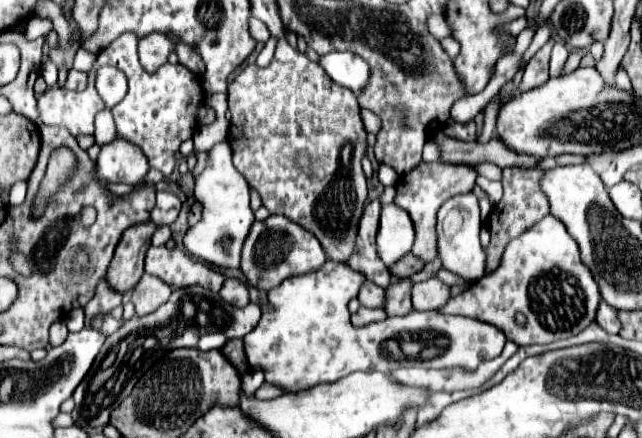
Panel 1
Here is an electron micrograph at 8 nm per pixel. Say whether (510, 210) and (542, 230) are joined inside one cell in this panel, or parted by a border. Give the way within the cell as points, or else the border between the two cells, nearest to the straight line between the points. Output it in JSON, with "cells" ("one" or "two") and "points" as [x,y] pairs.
{"cells":"two","points":[[486,274],[492,273],[497,269],[509,241],[530,229],[537,221],[543,219],[550,212]]}

